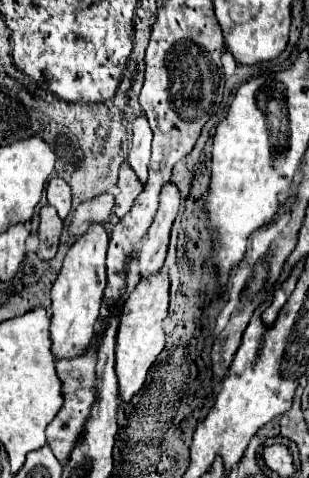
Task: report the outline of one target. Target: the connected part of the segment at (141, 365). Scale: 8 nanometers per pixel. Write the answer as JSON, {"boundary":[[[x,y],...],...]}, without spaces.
{"boundary":[[[162,271],[146,279],[140,279],[136,289],[128,295],[122,307],[118,337],[116,337],[116,377],[118,377],[118,393],[122,403],[128,403],[142,389],[148,369],[164,349],[162,321],[168,311],[168,287],[170,279]]]}

